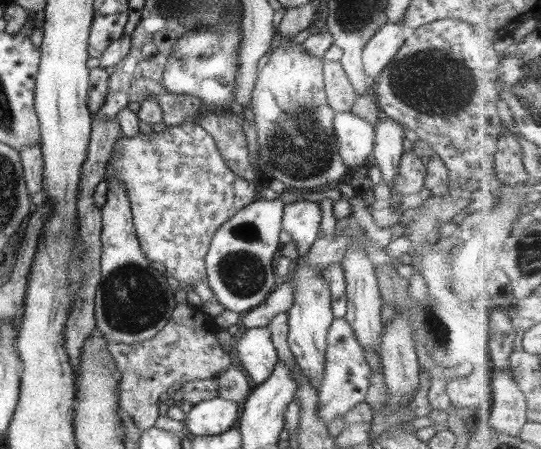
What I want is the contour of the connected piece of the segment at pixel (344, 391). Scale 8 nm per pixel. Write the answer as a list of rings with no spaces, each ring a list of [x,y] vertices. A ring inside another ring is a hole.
[[[345,318],[335,319],[327,334],[324,374],[317,389],[317,415],[324,426],[327,427],[338,416],[344,416],[357,404],[364,402],[371,377],[364,353],[363,346],[358,342],[355,332]]]

